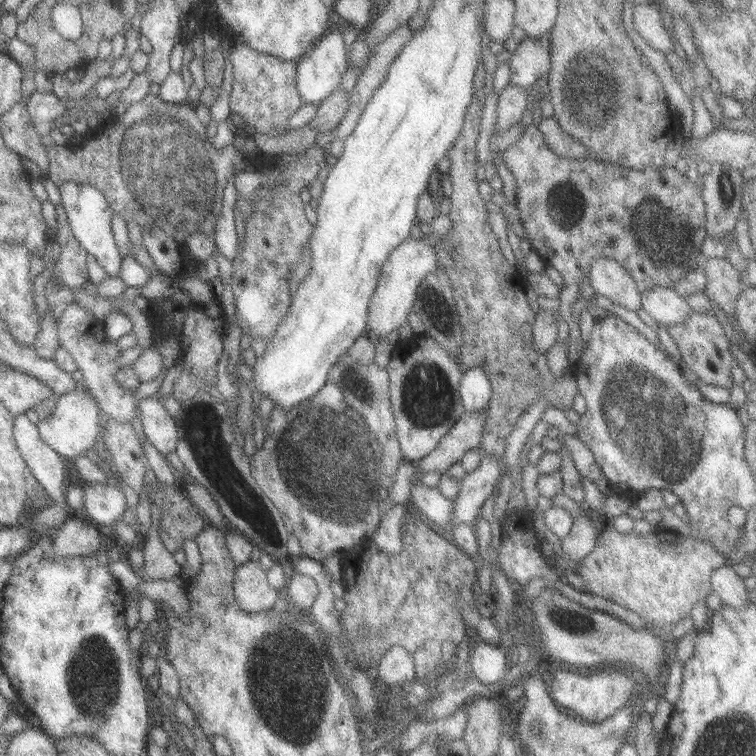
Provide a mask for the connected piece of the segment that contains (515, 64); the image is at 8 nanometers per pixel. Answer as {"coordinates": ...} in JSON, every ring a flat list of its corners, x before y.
{"coordinates":[[550,32,537,38,521,38,508,59,509,84,527,89,535,80,545,79,550,69]]}

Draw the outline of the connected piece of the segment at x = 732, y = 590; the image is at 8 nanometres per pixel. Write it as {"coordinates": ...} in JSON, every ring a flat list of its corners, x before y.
{"coordinates":[[730,561,717,567,710,574,710,592,717,594,724,606,743,608,749,601,743,585,743,578,735,573,734,564]]}

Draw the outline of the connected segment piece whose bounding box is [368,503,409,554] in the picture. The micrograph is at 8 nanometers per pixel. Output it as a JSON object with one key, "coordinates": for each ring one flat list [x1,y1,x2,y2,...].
{"coordinates":[[392,504,390,509,381,513,378,525,369,542,379,549,380,552,389,554,397,546,397,532,403,525,403,517,409,513,405,505]]}

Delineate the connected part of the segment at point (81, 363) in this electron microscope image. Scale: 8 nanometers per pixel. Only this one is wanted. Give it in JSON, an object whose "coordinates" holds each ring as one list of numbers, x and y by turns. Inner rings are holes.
{"coordinates":[[72,302,59,315,56,326,58,346,66,350,73,359,76,369,81,372,81,383,85,384,100,412,117,422,132,422,137,410,137,400,132,391,119,388,114,381,117,370,115,358,120,350,113,341,105,338,102,320,93,317,91,312,81,309,77,303]]}

